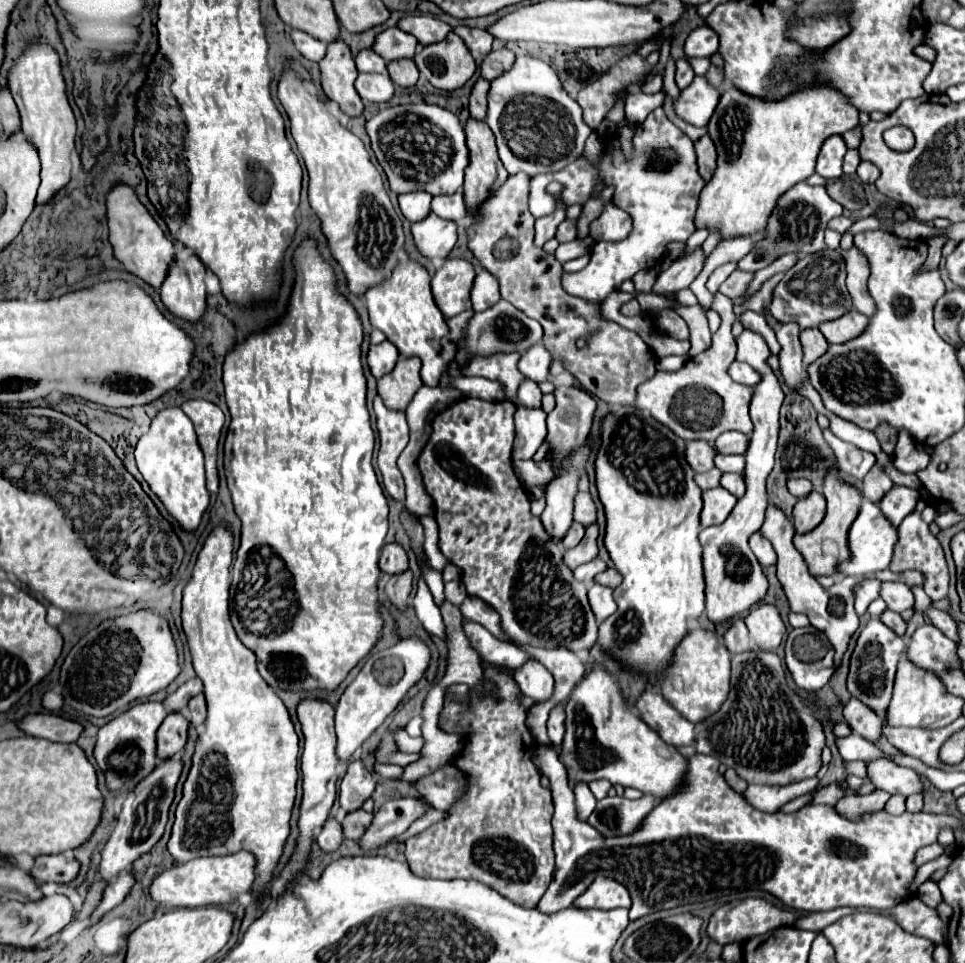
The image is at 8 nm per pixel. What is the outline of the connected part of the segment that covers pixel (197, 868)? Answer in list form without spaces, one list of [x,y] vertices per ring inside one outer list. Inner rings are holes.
[[[238,852],[230,856],[202,856],[176,864],[158,874],[150,886],[150,896],[156,904],[168,904],[172,908],[200,908],[222,906],[234,902],[240,894],[250,892],[254,884],[254,856],[250,852]]]

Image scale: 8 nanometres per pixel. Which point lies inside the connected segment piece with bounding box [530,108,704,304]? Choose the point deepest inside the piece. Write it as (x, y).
(659, 217)

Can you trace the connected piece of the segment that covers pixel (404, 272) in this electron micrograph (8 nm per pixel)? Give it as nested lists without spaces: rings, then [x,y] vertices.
[[[414,260],[396,264],[390,278],[384,278],[366,290],[366,306],[372,326],[382,330],[402,356],[418,356],[422,360],[422,382],[426,386],[438,386],[440,374],[446,372],[448,362],[454,358],[454,344],[444,344],[440,354],[432,352],[432,348],[426,346],[426,340],[444,338],[448,334],[446,318],[438,310],[430,292],[430,276],[426,268]]]

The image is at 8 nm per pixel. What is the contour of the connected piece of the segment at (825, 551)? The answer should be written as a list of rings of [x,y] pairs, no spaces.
[[[838,466],[828,468],[822,490],[824,490],[824,496],[828,496],[828,512],[816,530],[812,530],[808,534],[796,534],[794,546],[804,556],[812,576],[834,576],[838,564],[850,560],[850,556],[852,556],[850,548],[848,548],[848,530],[858,516],[860,502],[864,496],[854,484],[850,484],[842,478],[842,472]]]

